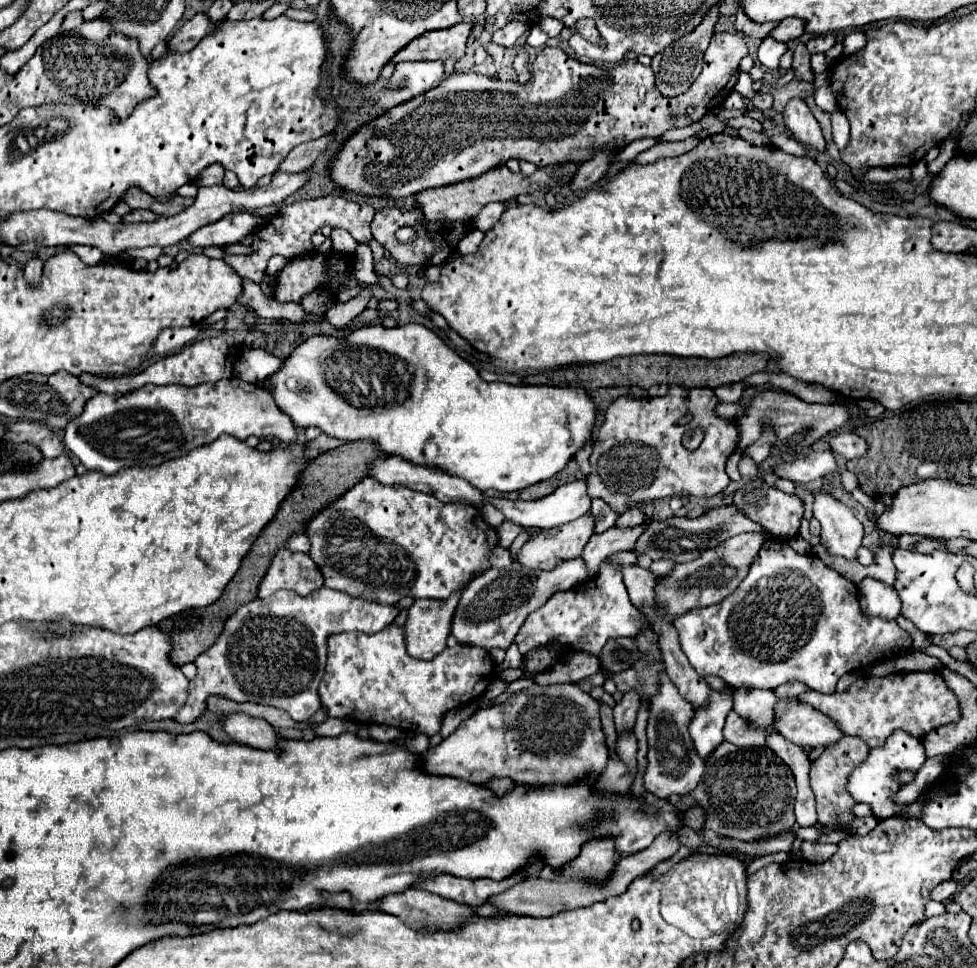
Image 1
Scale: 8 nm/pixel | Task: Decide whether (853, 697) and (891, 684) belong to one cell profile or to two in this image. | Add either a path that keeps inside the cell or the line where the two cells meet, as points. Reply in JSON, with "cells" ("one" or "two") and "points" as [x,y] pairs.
{"cells":"one","points":[[876,706],[880,694]]}

